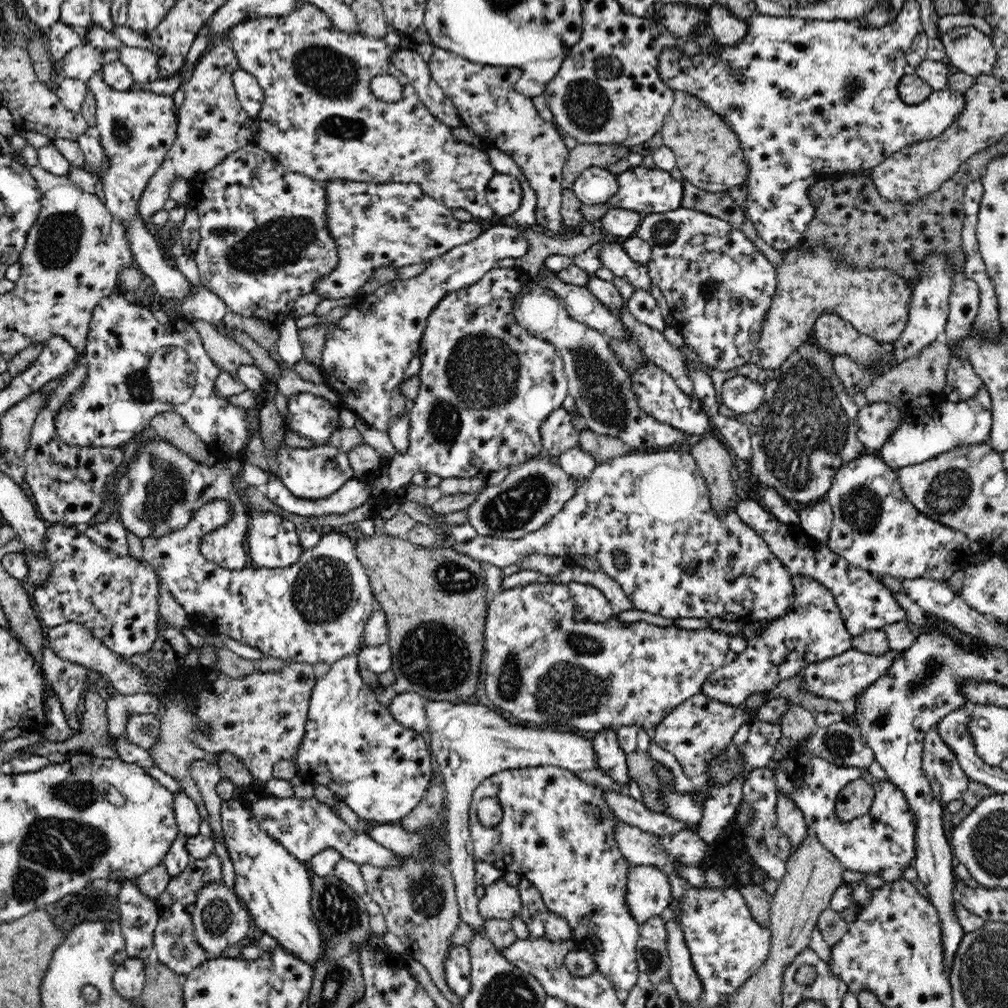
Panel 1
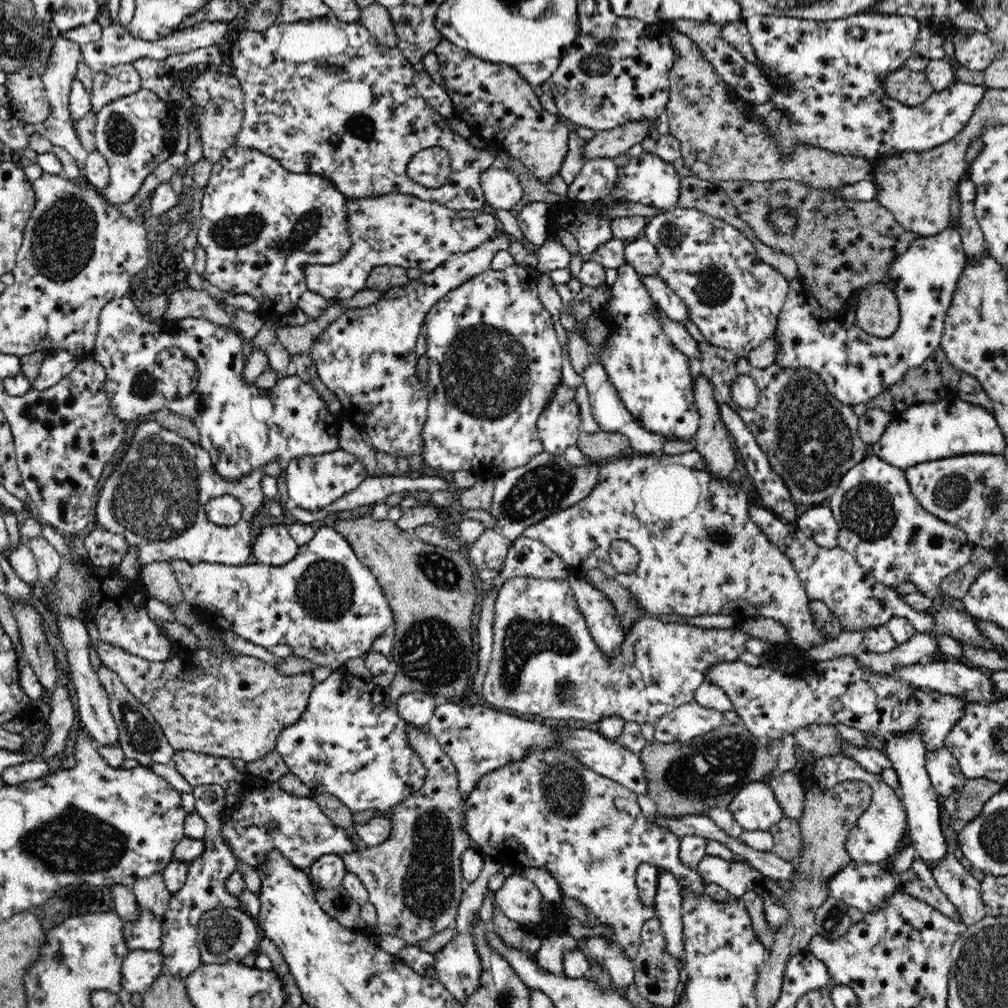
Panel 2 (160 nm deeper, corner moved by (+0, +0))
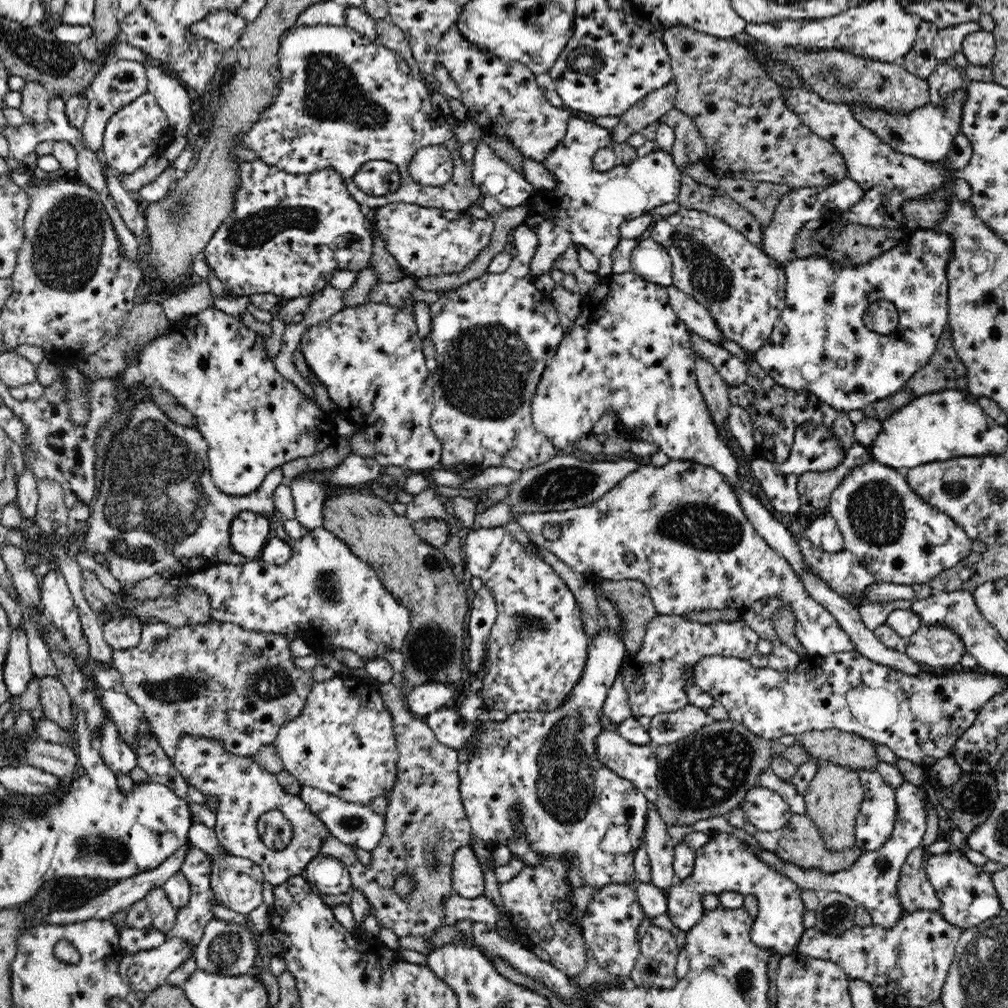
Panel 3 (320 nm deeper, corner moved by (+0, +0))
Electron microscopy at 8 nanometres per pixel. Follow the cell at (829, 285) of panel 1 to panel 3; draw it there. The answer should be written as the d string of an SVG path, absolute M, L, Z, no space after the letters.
M880 299L872 301L863 313L866 331L882 335L890 334L899 323L899 313L893 302Z

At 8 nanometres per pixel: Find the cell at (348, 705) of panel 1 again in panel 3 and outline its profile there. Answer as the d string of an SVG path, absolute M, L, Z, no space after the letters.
M343 674L312 685L300 716L287 722L277 734L273 745L287 770L301 785L313 786L344 801L369 805L373 798L383 796L394 786L398 749L390 711L384 704L377 684L366 687Z

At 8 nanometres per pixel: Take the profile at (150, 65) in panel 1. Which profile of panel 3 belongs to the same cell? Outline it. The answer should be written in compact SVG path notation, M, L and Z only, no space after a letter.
M146 66L147 92L154 96L157 104L167 115L174 132L186 136L192 123L191 100L188 92L176 76L165 68Z

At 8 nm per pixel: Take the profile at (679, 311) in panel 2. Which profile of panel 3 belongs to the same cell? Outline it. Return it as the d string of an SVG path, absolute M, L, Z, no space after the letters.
M675 286L667 287L667 291L674 313L684 320L684 324L710 343L723 346L723 342L728 338L725 338L725 334L710 315L710 310Z

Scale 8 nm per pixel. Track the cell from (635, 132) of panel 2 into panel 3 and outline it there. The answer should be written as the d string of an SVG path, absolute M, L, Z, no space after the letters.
M673 76L667 86L648 92L644 98L636 102L635 106L632 106L622 115L620 123L613 130L610 130L613 142L624 142L630 134L642 130L644 126L662 121L666 112L675 106L674 102L678 96L677 86Z

